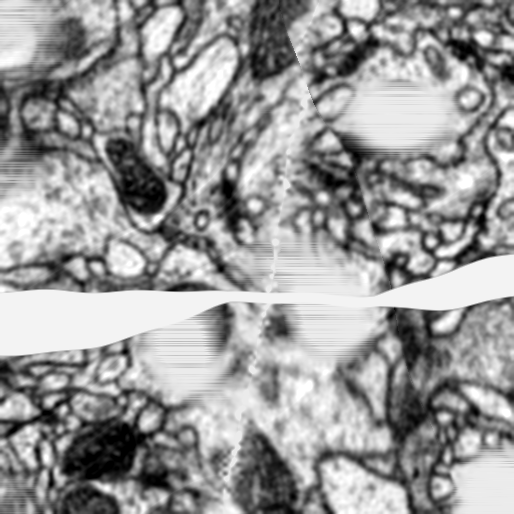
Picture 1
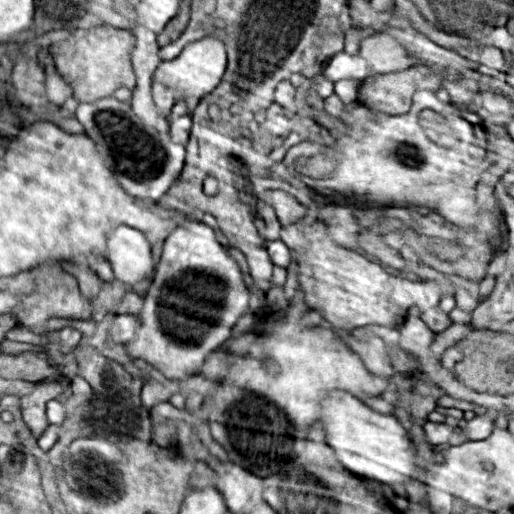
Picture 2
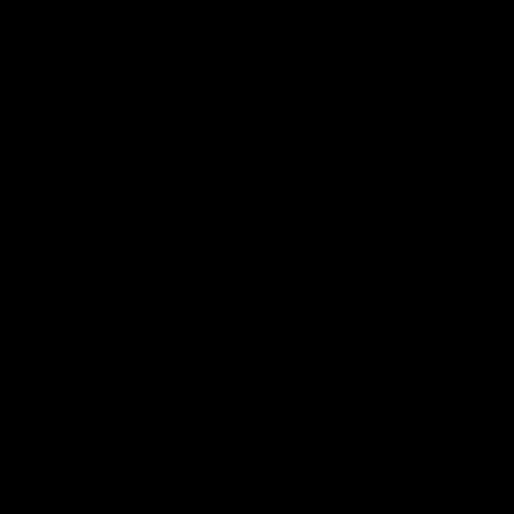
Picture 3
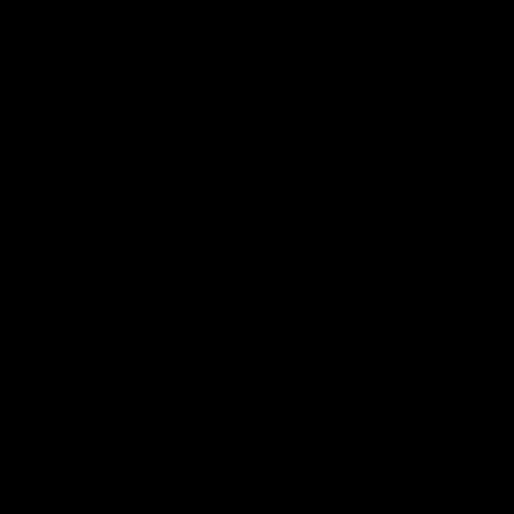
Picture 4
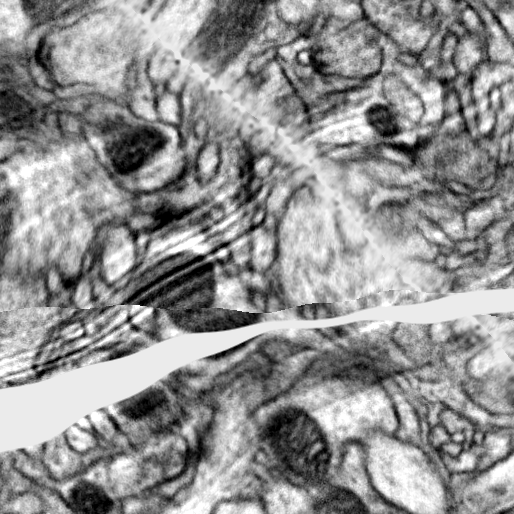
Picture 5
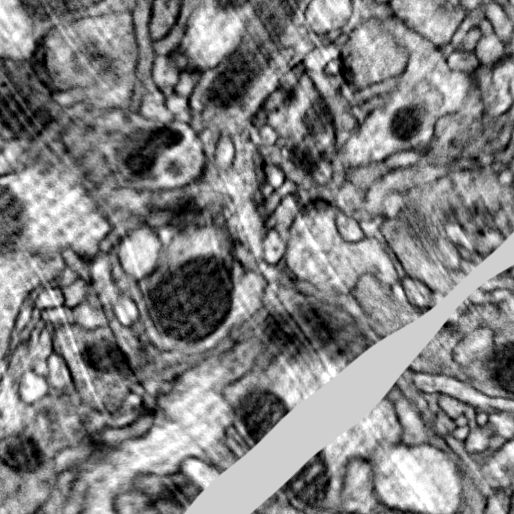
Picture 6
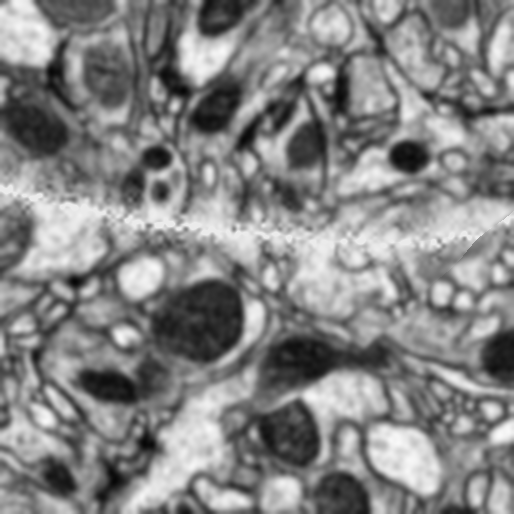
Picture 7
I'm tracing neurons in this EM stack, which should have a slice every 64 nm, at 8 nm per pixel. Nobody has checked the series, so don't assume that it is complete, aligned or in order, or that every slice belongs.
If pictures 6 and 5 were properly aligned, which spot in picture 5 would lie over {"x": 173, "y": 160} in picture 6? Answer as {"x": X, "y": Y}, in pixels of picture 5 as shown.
{"x": 156, "y": 164}

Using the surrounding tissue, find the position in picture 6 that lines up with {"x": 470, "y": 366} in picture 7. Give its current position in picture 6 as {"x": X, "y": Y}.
{"x": 473, "y": 377}

